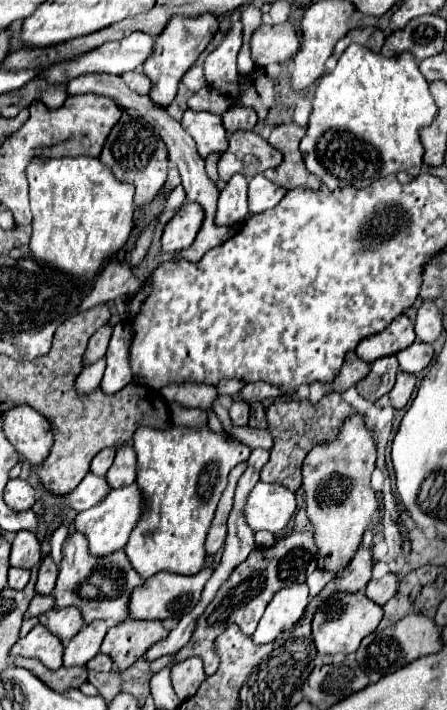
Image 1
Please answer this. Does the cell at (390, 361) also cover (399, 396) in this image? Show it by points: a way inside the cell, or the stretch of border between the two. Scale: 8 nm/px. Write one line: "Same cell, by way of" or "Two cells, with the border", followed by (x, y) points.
Two cells, with the border (375, 403), (377, 400), (379, 400), (379, 398), (381, 398), (381, 396), (388, 394), (393, 389), (393, 386), (396, 382), (397, 372), (400, 371)

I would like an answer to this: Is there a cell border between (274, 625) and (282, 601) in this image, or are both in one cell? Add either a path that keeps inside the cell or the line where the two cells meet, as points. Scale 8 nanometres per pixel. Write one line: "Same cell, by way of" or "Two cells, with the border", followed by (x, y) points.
Same cell, by way of (279, 614)

